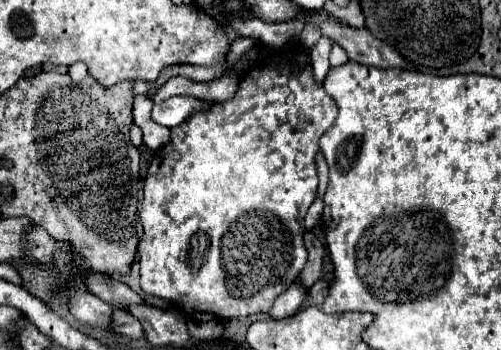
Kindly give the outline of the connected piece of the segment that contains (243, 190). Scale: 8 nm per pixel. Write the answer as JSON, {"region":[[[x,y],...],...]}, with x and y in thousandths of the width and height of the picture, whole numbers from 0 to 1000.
{"region":[[[557,169],[557,191],[513,191],[505,197],[473,254],[473,271],[461,289],[433,294],[417,317],[397,317],[373,334],[357,363],[341,369],[341,403],[325,414],[309,443],[293,483],[289,534],[285,534],[285,586],[281,586],[281,643],[285,677],[277,689],[277,763],[281,763],[281,826],[293,843],[321,849],[353,866],[373,900],[385,911],[489,911],[505,894],[537,894],[545,860],[573,831],[577,809],[585,809],[609,746],[613,711],[605,700],[605,629],[617,586],[633,557],[633,489],[629,489],[629,437],[637,431],[637,391],[669,351],[673,340],[673,294],[661,271],[649,266],[641,237],[625,231],[621,191],[589,197],[585,186],[569,186],[569,169]]]}

